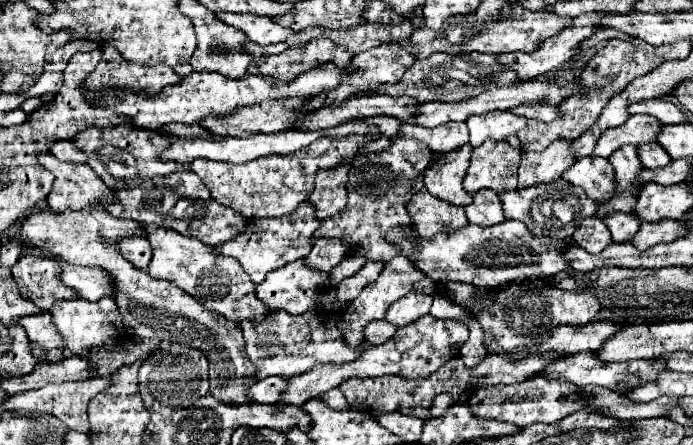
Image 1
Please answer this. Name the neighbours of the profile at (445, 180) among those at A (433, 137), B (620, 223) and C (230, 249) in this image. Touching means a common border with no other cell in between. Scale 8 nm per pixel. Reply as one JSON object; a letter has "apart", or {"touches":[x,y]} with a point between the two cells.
{"A":{"touches":[452,150]},"B":"apart","C":"apart"}

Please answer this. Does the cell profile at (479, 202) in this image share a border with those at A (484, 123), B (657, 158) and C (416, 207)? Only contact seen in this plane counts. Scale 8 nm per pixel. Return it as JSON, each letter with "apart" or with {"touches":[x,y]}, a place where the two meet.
{"A":"apart","B":"apart","C":{"touches":[465,215]}}

